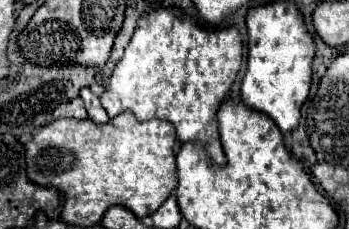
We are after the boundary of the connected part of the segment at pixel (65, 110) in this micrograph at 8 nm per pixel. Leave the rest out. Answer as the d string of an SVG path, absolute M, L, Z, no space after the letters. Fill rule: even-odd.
M74 98L74 100L68 100L68 102L62 102L56 110L54 110L54 114L52 114L54 118L62 118L62 116L70 116L70 118L78 118L78 120L82 120L82 118L88 118L88 114L86 114L86 108L82 106L82 98Z

